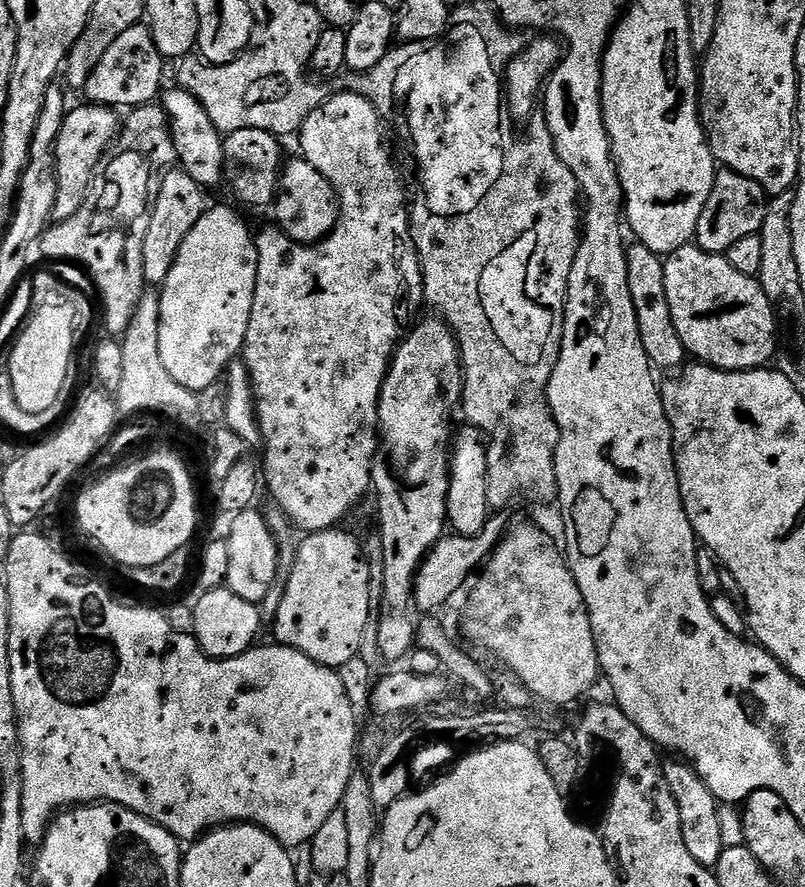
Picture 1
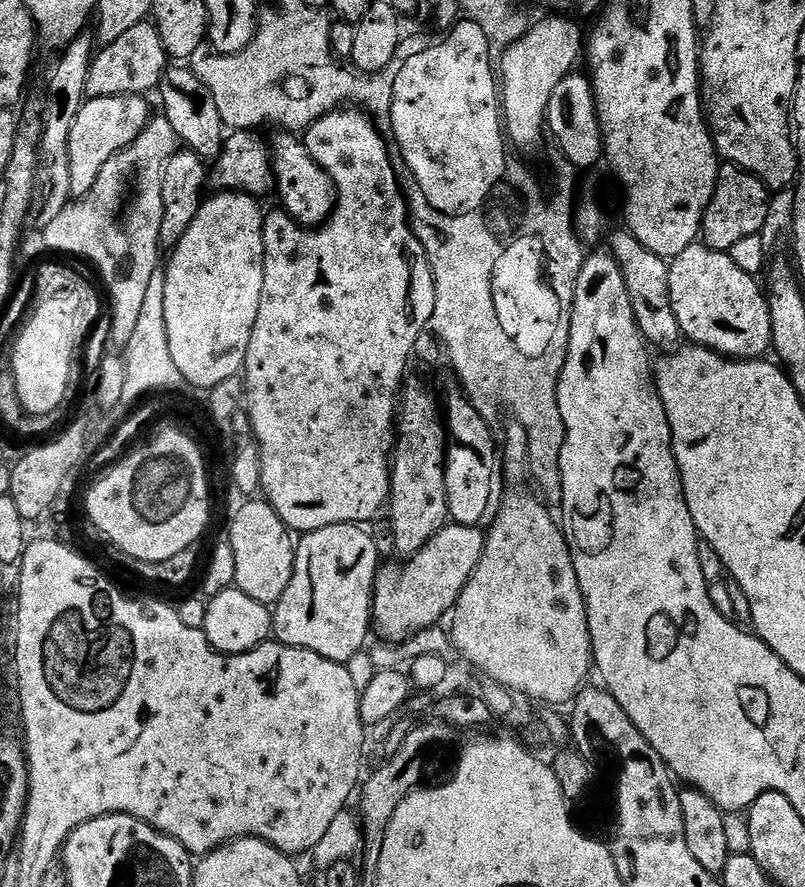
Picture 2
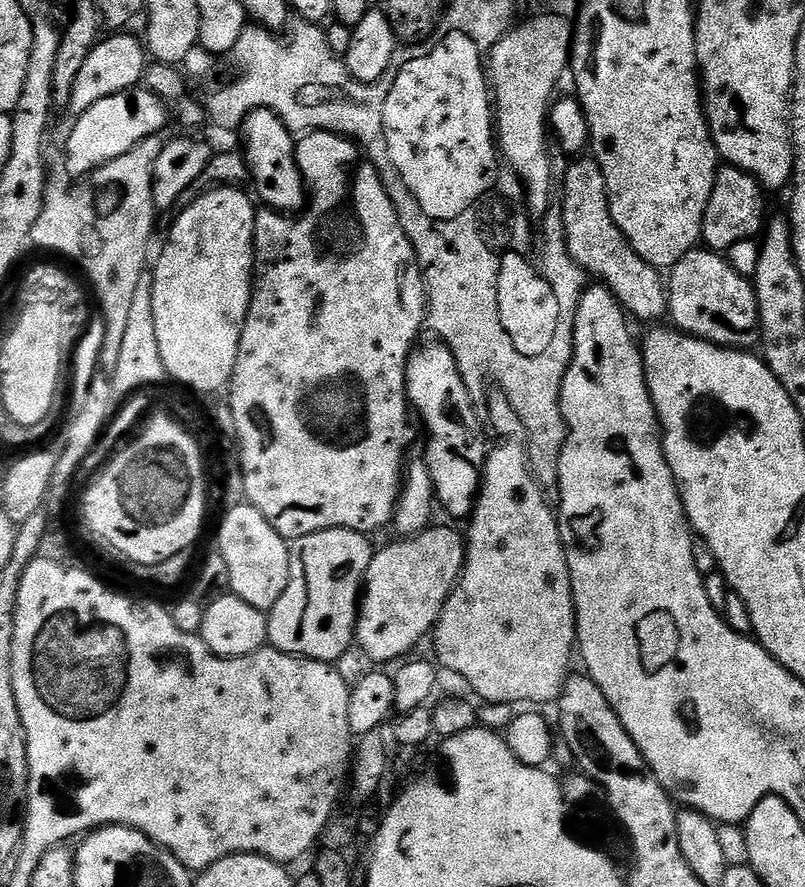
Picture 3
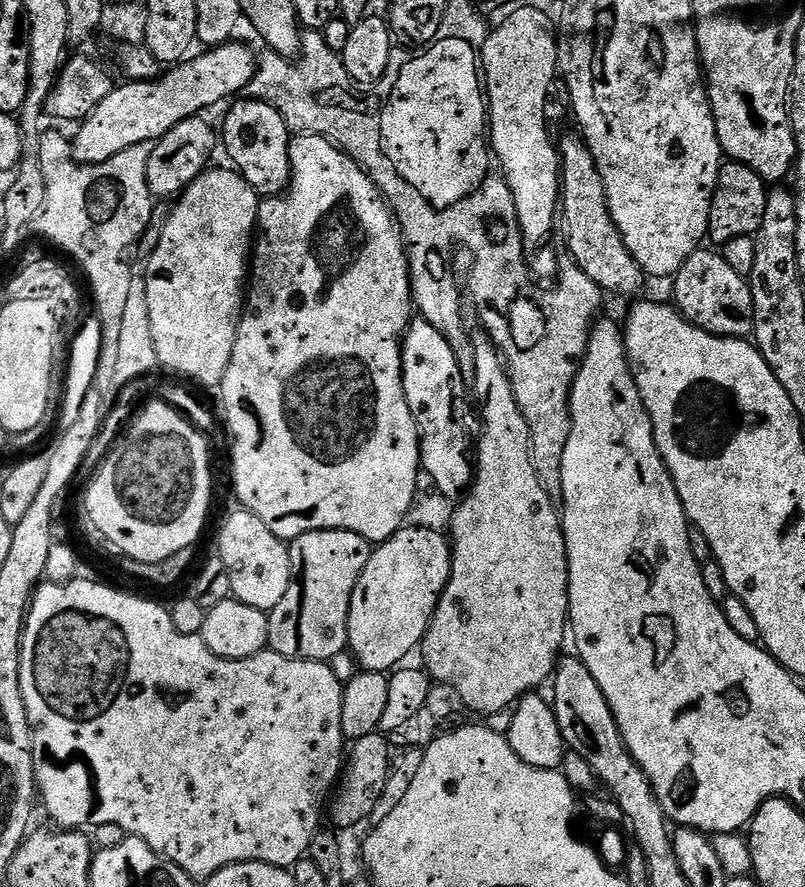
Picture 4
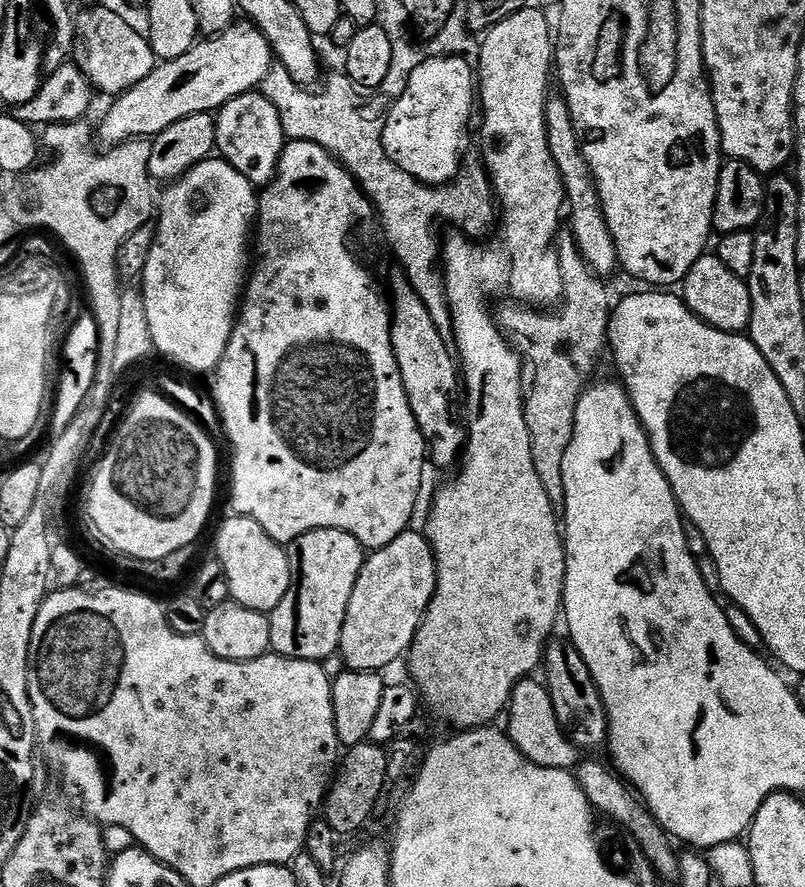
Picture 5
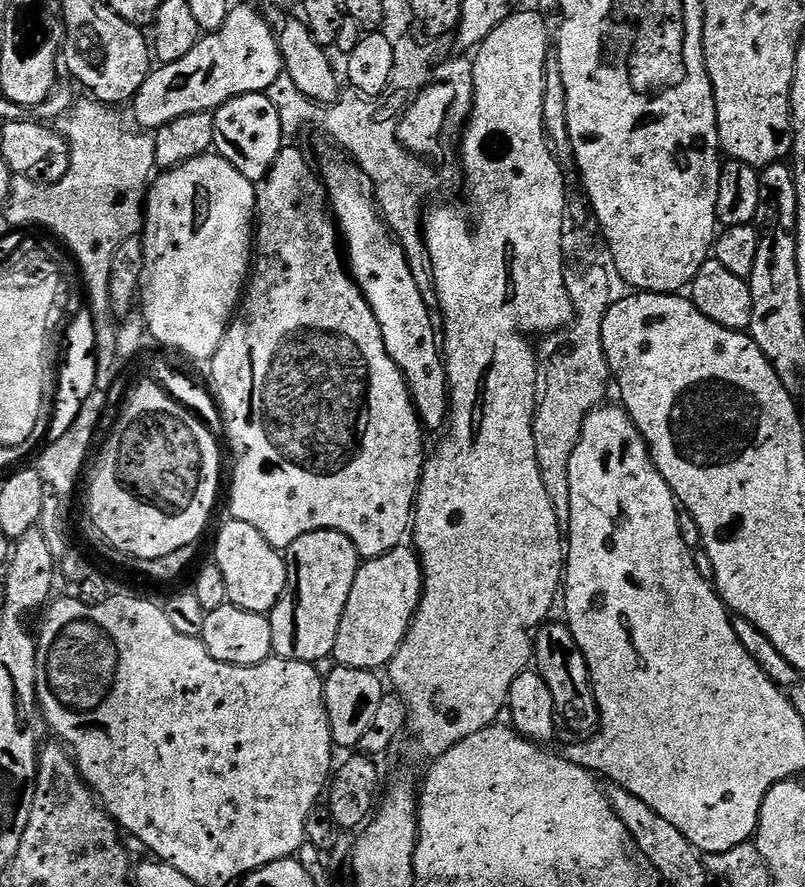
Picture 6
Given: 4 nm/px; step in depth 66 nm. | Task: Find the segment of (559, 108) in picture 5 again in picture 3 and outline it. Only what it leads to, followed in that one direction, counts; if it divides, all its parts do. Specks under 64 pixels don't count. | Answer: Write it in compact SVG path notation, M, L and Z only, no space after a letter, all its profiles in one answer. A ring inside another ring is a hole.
M584 158L573 159L576 161L564 172L564 209L560 212L560 220L564 223L564 229L562 229L564 244L568 247L572 261L589 277L596 276L592 278L603 284L605 288L609 288L616 295L617 302L629 317L637 316L640 320L656 320L652 322L663 321L660 319L665 319L668 311L668 297L661 273L657 269L651 268L632 249L630 242L622 234L622 230L618 230L610 210L608 191L606 190L606 174L602 174L602 166L598 166L598 162L594 158L580 159Z

